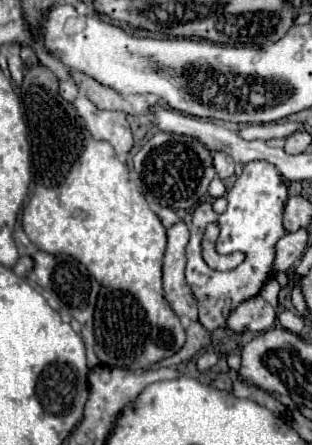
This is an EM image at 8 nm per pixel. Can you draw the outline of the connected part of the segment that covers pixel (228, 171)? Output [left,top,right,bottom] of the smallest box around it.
[214,151,234,179]

